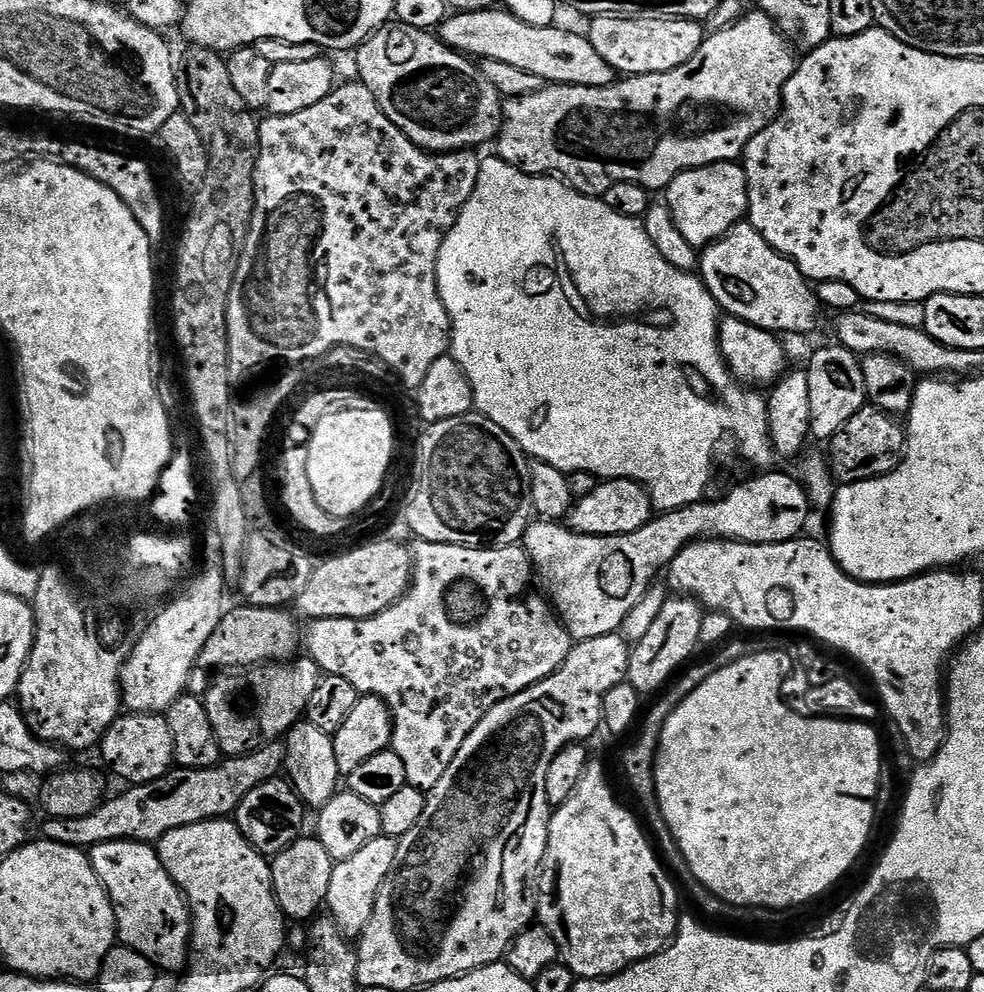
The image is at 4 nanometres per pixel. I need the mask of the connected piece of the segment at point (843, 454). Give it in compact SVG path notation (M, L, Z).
M865 406L827 441L826 463L833 481L840 484L853 484L859 480L873 480L890 474L902 462L906 428L897 417L871 406Z

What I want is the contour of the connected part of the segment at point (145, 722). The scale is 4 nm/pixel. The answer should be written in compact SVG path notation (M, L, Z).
M133 712L121 715L106 730L104 739L98 745L104 751L104 760L112 772L129 785L149 784L165 776L173 767L174 742L170 726L163 715L150 712Z

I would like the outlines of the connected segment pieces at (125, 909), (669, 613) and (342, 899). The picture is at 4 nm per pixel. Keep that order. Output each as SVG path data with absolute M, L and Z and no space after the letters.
M111 840L92 845L88 852L88 861L92 864L94 874L98 874L100 884L108 892L116 915L116 935L119 943L123 947L133 948L161 969L181 969L187 963L190 950L191 913L188 911L188 901L185 900L184 893L162 866L159 851L148 842Z
M676 594L668 598L657 618L655 618L653 626L647 631L646 636L631 645L628 653L627 683L632 684L634 690L641 694L647 694L647 692L652 692L651 694L659 693L693 659L691 656L695 654L696 648L701 647L700 631L705 615L705 609L700 601L693 600L691 596Z
M381 834L366 842L358 854L350 854L350 858L333 863L326 908L345 936L359 937L368 925L368 919L374 914L374 902L378 902L378 890L396 861L396 845L393 837Z

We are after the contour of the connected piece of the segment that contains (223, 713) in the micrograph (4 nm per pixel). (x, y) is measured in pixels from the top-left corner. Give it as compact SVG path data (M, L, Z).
M304 654L287 662L265 662L216 678L221 680L213 679L202 699L221 753L243 756L263 744L279 741L295 724L301 723L321 675L311 656Z

